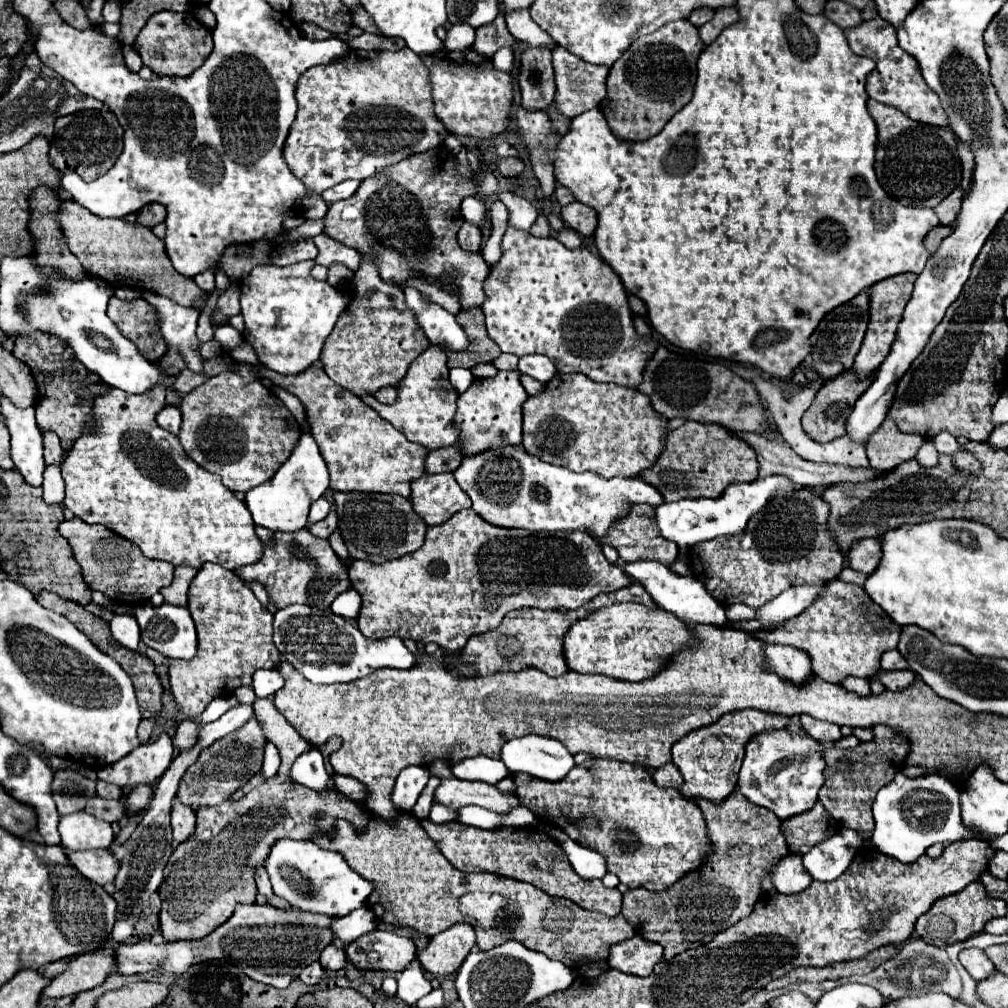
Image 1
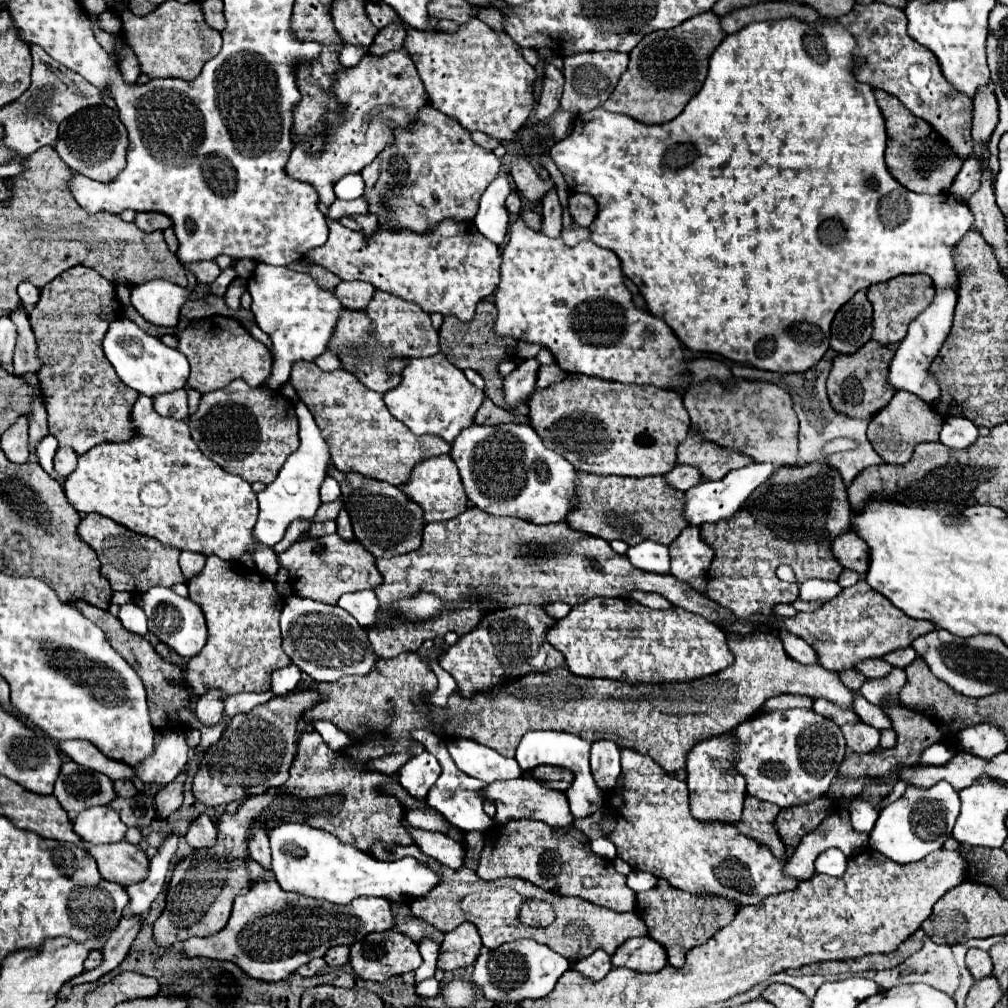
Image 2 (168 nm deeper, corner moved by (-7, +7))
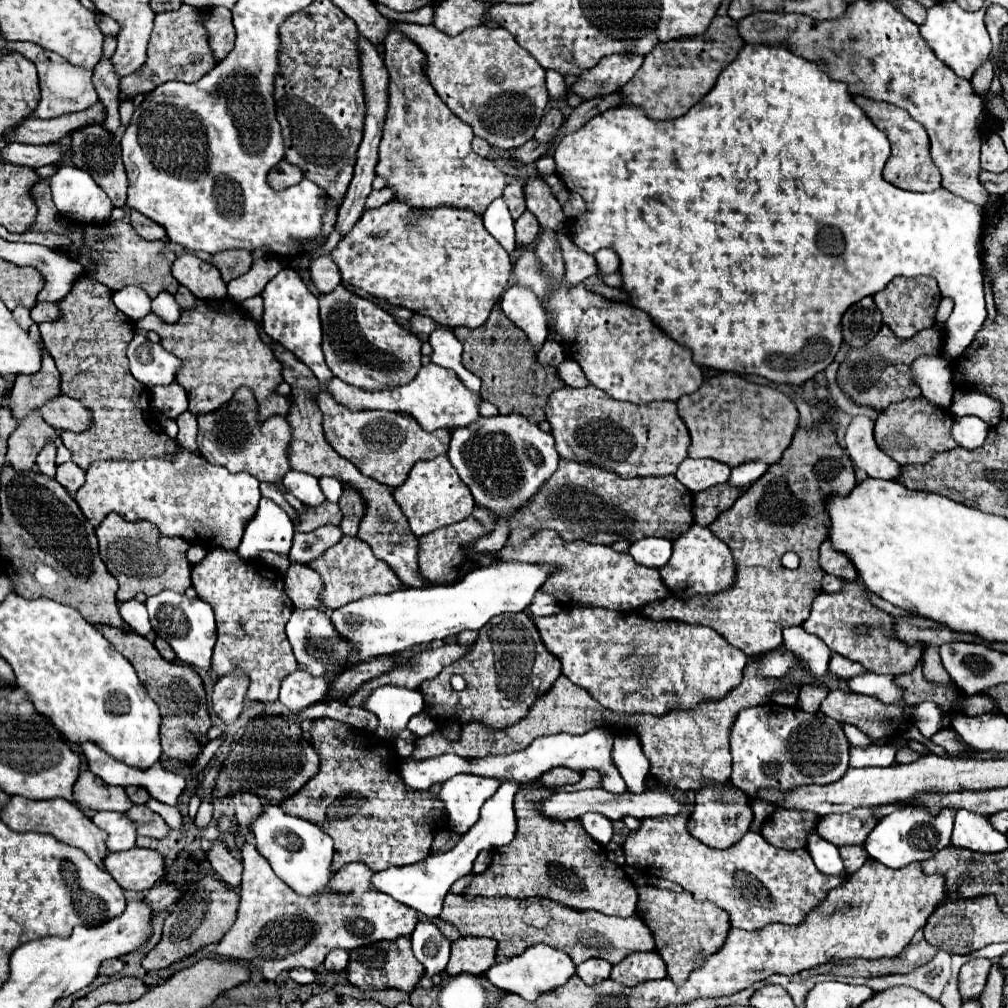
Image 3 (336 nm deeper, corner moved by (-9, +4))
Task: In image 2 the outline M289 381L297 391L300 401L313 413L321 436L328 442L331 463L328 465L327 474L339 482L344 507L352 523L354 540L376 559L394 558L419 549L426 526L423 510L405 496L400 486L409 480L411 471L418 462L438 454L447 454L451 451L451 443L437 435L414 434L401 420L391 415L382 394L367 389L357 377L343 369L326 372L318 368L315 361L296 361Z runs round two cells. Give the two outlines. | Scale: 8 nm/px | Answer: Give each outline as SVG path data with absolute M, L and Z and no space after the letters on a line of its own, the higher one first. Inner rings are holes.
M296 361L289 381L300 401L313 413L321 436L328 442L331 462L341 473L358 473L400 487L409 480L418 462L451 451L451 443L444 438L414 434L391 415L382 394L367 389L343 369L326 372L315 361Z
M332 462L328 465L327 474L339 482L344 507L352 523L354 540L376 559L394 558L421 547L426 526L423 510L409 500L400 487L358 473L341 473Z

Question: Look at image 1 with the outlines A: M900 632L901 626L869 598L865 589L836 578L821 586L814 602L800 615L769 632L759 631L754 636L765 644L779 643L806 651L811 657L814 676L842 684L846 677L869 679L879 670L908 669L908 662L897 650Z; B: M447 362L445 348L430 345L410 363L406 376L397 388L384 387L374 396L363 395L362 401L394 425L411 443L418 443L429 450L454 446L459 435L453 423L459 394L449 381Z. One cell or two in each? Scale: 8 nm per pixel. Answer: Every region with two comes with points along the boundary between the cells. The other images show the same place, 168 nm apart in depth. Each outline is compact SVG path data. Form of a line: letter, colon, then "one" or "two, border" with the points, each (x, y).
A: two, border (896, 649), (887, 650), (880, 657), (881, 669)
B: two, border (397, 388), (396, 400), (391, 404), (384, 403), (372, 396)

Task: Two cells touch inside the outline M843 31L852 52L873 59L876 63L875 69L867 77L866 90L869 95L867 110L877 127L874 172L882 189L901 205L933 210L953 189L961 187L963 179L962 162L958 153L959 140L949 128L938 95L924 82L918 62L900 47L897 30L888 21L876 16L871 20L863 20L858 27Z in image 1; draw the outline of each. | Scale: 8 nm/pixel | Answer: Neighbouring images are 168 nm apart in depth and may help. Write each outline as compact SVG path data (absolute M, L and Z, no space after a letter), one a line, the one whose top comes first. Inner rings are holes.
M876 16L871 20L863 20L858 27L843 31L852 52L873 59L876 63L875 69L867 77L866 90L869 98L896 107L913 121L938 127L949 126L938 95L924 82L918 62L900 47L897 30L888 21Z
M869 98L867 110L876 122L877 145L875 150L874 172L878 181L891 199L895 199L901 205L923 208L936 208L941 201L952 193L953 189L961 187L962 162L958 153L958 142L954 132L947 127L913 121L910 117L901 113L896 107L884 105Z

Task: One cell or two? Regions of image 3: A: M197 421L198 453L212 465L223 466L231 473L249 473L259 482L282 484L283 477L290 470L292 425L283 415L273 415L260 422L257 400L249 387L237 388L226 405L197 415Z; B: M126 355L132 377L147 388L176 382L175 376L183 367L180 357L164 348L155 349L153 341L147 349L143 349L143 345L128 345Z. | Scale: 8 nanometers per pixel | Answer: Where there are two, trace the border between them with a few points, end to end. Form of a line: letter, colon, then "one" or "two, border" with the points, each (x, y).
A: one
B: one

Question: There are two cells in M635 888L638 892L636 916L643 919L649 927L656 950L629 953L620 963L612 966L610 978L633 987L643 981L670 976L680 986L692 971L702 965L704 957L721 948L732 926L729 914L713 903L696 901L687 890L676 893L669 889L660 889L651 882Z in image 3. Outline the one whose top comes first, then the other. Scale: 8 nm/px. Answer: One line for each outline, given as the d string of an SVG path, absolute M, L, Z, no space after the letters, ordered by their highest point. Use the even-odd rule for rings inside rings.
M651 882L635 888L638 892L636 916L649 927L657 953L665 961L667 975L680 986L692 971L702 965L704 957L721 948L732 926L729 914L713 903L696 901L687 890L676 893L660 889Z
M657 950L629 953L620 963L612 966L610 973L611 979L628 987L667 976L665 961Z

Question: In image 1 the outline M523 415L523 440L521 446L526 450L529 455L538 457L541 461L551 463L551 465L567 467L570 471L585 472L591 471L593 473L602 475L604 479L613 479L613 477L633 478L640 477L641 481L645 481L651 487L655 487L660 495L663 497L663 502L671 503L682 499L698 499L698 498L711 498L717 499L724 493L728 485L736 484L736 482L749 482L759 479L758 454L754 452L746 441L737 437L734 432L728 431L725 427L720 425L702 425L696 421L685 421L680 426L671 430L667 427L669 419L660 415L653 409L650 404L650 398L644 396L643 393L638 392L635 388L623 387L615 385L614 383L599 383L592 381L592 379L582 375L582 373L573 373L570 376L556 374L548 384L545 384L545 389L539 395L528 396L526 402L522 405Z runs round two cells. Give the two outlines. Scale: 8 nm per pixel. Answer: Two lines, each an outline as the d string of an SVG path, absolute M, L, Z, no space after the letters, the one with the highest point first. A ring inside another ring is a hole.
M573 373L570 376L556 374L548 384L545 384L545 389L539 395L528 396L526 402L522 405L523 415L523 440L521 446L526 450L529 455L538 457L541 461L551 463L551 465L567 467L570 471L585 472L591 471L593 473L602 475L604 479L613 479L613 477L633 478L637 477L644 471L644 469L654 465L662 448L664 448L664 439L669 432L667 424L669 419L660 415L653 409L650 404L650 398L644 396L643 393L638 392L635 388L623 387L615 385L614 383L599 383L592 381L592 379L582 375L582 373Z
M685 421L669 430L664 439L664 448L654 465L641 471L638 477L655 487L663 502L682 499L717 499L728 485L759 479L758 454L746 441L720 425L702 425L696 421Z

